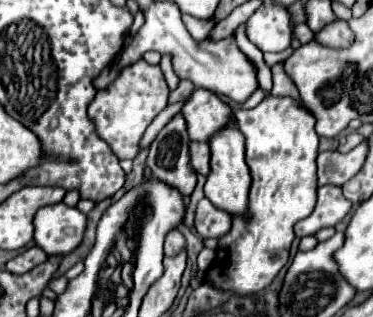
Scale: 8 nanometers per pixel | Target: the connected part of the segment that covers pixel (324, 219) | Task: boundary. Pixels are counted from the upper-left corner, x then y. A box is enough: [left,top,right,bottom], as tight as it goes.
[295,186,351,238]

